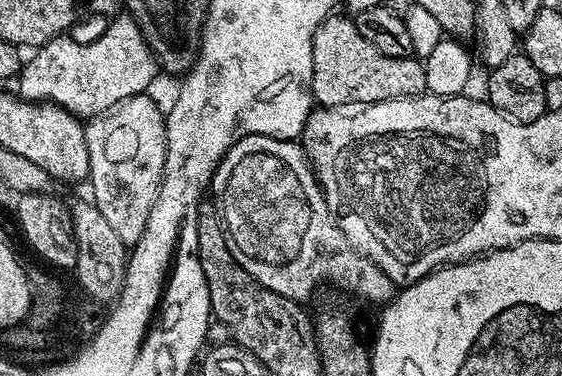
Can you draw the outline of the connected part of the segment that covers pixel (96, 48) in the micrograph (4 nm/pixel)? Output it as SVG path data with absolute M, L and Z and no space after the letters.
M115 16L110 19L107 31L100 38L92 42L74 42L71 36L60 36L38 47L31 59L22 63L17 75L17 92L20 97L29 102L50 104L59 106L62 110L68 110L80 120L90 120L109 110L114 110L120 102L127 98L136 98L138 94L150 91L151 81L155 73L160 73L161 67L155 61L155 54L149 48L141 28L130 16Z

